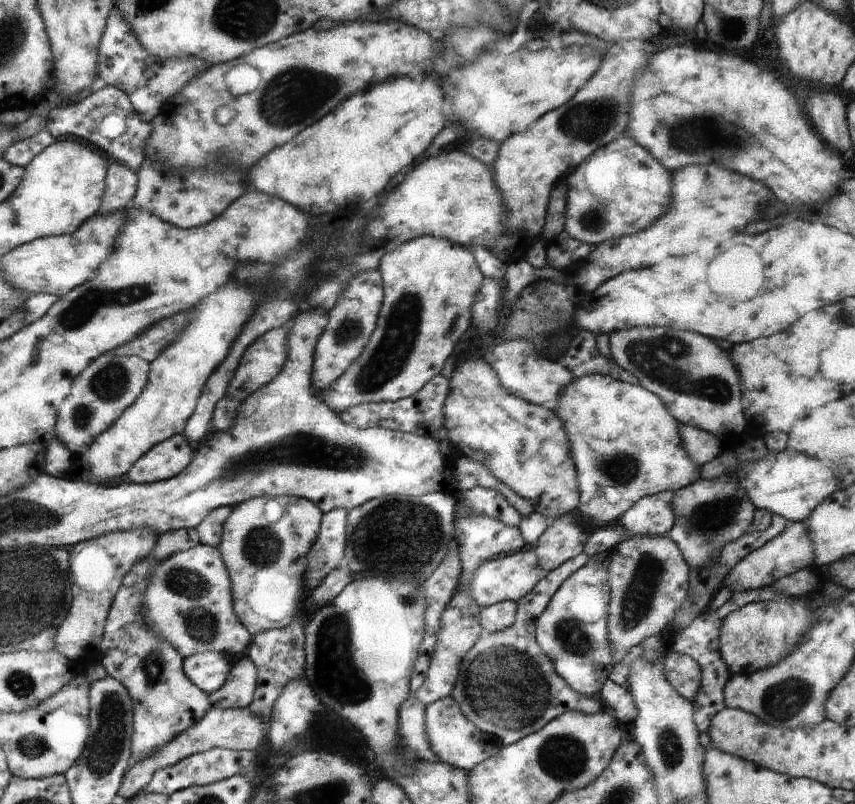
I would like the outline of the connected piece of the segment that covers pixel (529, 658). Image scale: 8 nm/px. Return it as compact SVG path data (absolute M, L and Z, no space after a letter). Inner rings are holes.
M582 552L548 572L528 595L517 600L517 620L513 626L499 633L482 633L461 662L462 676L458 678L452 696L477 728L493 737L501 746L516 743L540 731L566 711L591 715L603 708L600 698L582 696L570 688L556 672L556 665L542 652L535 635L538 617L546 610L552 596L568 576L589 560L590 556Z

